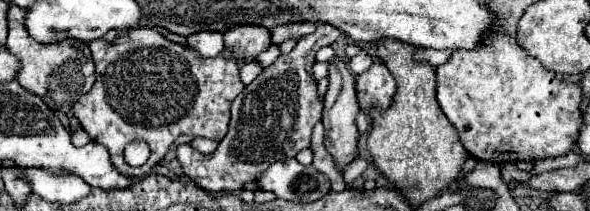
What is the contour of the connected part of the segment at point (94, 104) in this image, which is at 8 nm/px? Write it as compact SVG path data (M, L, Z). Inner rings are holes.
M135 29L129 33L119 35L113 43L107 43L103 39L89 43L95 69L97 69L97 81L89 93L85 93L75 105L75 117L79 119L81 127L89 133L89 137L107 147L111 163L119 173L131 177L131 179L143 179L149 175L151 167L157 165L169 147L177 141L181 135L193 135L193 137L205 137L213 141L221 141L229 127L229 109L233 99L245 89L245 85L239 79L239 65L233 57L213 57L205 59L195 49L179 43L167 41L163 35L159 35L155 29ZM133 141L145 141L151 147L151 157L141 167L131 167L123 159L123 151Z

